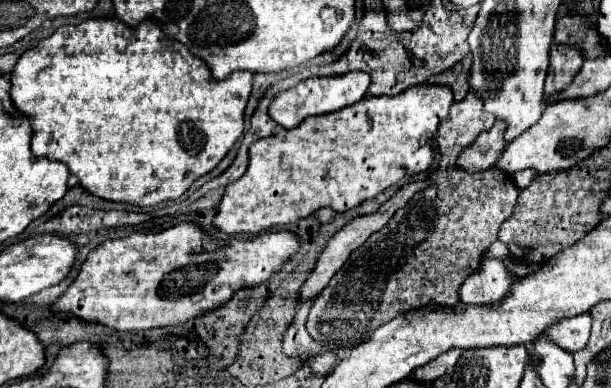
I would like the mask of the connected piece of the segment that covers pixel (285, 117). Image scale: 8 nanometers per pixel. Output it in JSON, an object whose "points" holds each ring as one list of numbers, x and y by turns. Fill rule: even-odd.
{"points":[[349,72,349,74,343,74,343,76,305,80,305,82,297,84,295,88,289,88,287,92,279,94,269,106,269,116,277,124,281,124,283,128,295,128,307,116,319,116,319,114,327,114,327,112,357,104,367,94,369,80,371,78,369,78,367,72]]}

